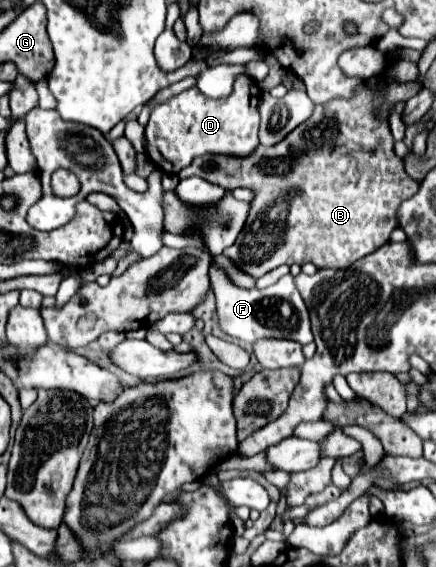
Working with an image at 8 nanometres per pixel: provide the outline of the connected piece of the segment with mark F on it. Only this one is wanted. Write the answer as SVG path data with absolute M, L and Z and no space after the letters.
M210 269L212 289L216 295L216 309L218 309L218 327L228 337L256 343L264 337L278 337L278 339L290 339L300 345L306 345L312 339L310 331L310 317L304 299L300 297L300 291L294 285L292 275L284 275L278 283L266 287L266 289L240 289L232 285L226 275L218 269Z

